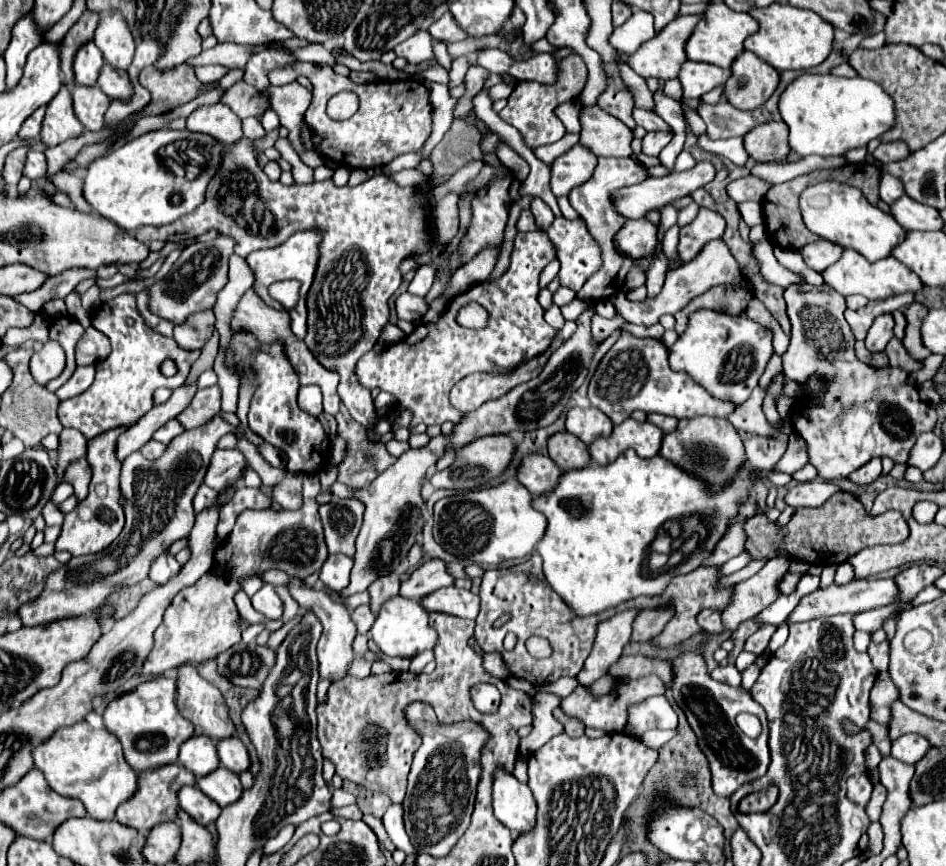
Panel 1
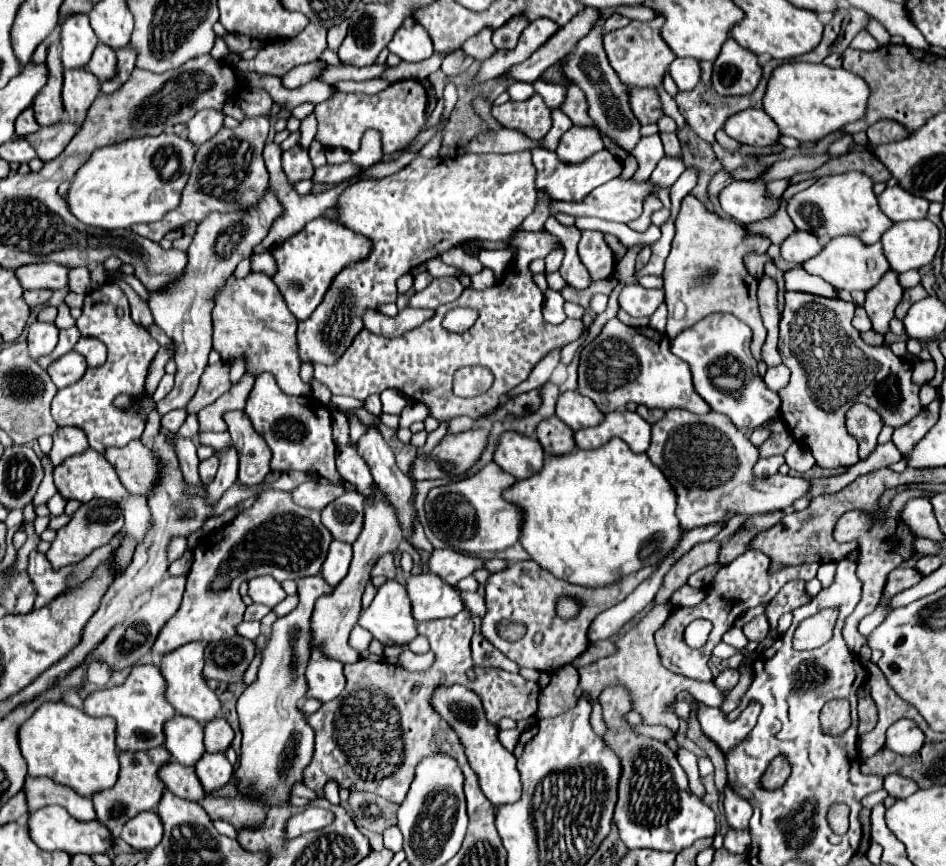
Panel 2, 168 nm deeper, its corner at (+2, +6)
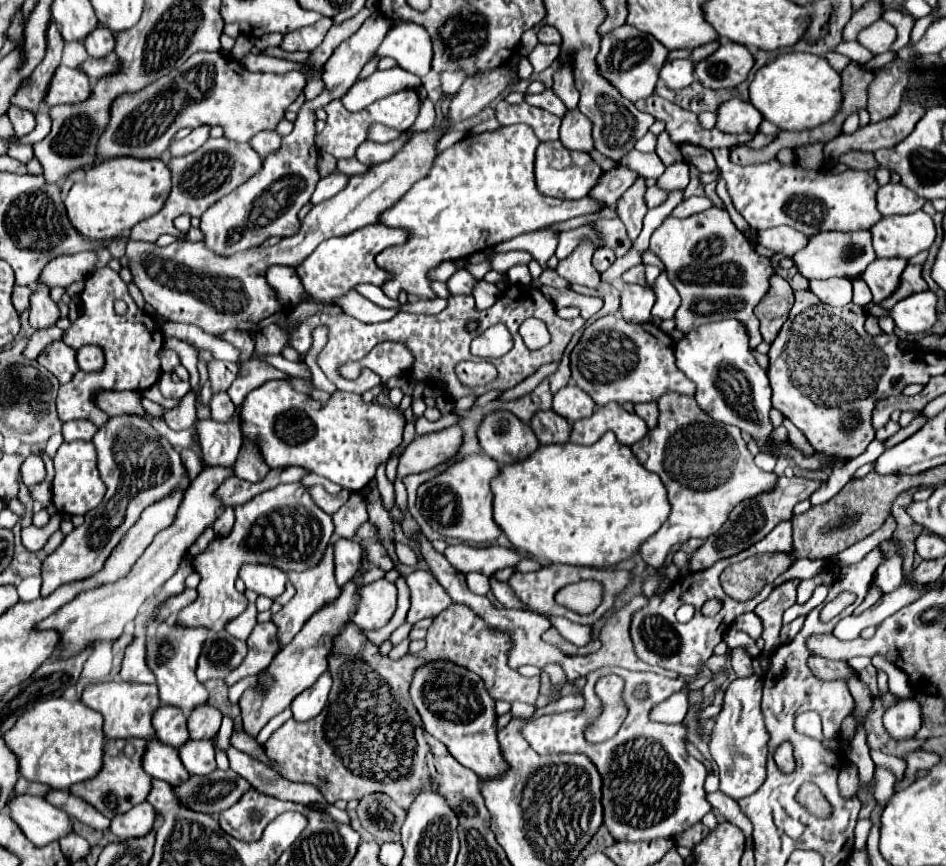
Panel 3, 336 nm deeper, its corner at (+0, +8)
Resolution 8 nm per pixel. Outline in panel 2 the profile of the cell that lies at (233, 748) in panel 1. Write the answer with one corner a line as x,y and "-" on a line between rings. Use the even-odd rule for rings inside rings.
220,716
216,720
210,720
204,726
206,752
224,752
232,744
232,738
234,738
234,732
232,732
230,724

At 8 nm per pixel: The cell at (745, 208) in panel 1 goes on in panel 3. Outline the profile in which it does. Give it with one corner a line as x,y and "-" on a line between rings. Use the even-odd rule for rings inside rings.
726,148
712,152
734,208
744,220
758,230
772,226
792,226
806,236
832,230
870,230
882,220
876,208
876,192
880,184
874,174
860,170
844,170
842,174
822,174
818,170
804,170
798,164
780,164
776,160
764,164
738,166
728,160

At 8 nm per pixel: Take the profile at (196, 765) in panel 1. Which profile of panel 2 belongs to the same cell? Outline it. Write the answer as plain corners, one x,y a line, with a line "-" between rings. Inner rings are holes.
176,714
168,724
164,724
164,748
184,766
194,766
200,756
206,752
202,738
204,728
186,716

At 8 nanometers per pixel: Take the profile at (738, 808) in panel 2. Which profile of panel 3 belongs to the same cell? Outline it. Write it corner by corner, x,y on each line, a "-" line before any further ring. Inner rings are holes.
758,676
736,678
728,684
724,692
722,712
716,718
710,752
720,768
720,792
724,792
734,800
752,794
766,779
766,754
770,734
764,726
764,718
760,712
760,698
762,698
762,680
-
760,742
762,742
762,756
760,756

